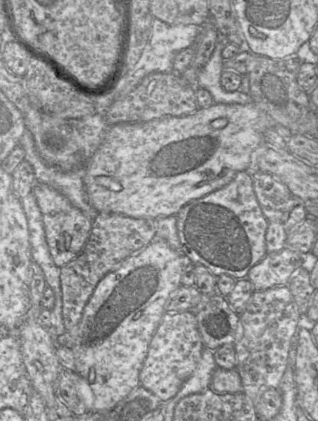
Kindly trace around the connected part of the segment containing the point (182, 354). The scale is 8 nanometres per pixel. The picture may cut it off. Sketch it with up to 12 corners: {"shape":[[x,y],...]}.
{"shape":[[192,311],[166,312],[139,374],[164,404],[204,344]]}

